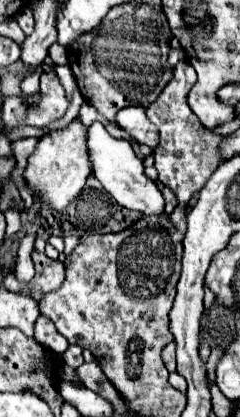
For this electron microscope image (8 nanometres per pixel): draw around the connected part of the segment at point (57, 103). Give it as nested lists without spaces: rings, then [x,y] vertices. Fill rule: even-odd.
[[[56,72],[42,74],[40,84],[42,84],[42,102],[36,108],[28,108],[28,120],[26,120],[28,126],[36,126],[36,128],[42,128],[52,120],[62,118],[68,108],[66,94],[60,86]]]

